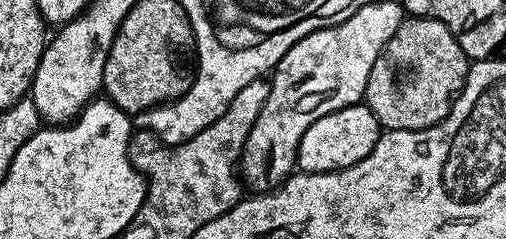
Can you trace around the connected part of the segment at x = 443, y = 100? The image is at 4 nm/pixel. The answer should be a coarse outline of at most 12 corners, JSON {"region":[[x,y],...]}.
{"region":[[406,18],[364,103],[386,130],[436,126],[470,74],[458,39]]}

